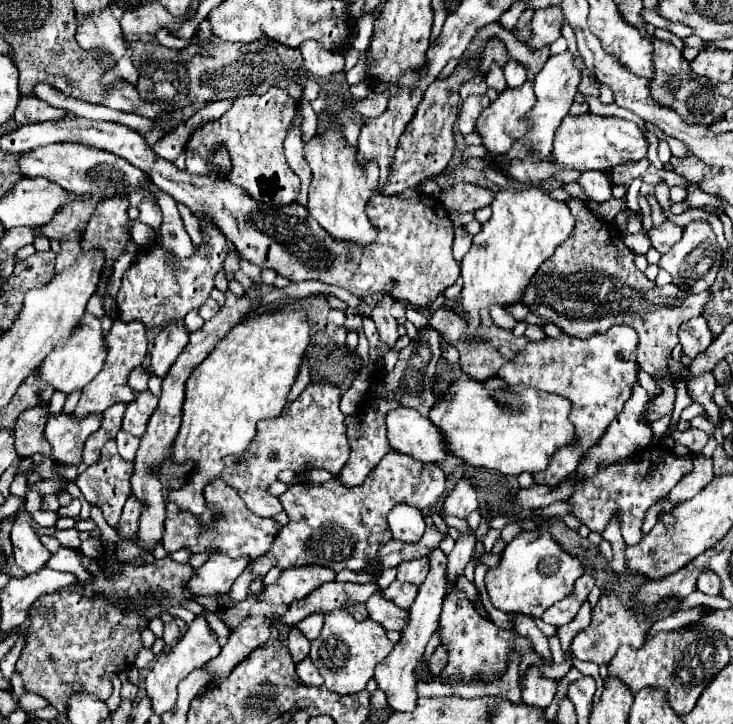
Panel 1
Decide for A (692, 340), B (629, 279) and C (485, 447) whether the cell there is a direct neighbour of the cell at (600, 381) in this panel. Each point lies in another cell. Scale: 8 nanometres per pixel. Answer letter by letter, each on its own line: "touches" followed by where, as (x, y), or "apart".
A: apart
B: touches (606, 331)
C: touches (568, 415)

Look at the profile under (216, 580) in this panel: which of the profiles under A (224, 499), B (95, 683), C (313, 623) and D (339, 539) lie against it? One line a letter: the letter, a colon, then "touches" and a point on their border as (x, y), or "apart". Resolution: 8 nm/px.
A: touches (231, 556)
B: touches (188, 581)
C: apart
D: touches (237, 577)

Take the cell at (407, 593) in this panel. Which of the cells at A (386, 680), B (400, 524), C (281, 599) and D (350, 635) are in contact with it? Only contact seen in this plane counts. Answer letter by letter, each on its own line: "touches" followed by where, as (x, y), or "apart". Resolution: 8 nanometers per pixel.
A: touches (414, 599)
B: apart
C: apart
D: apart

